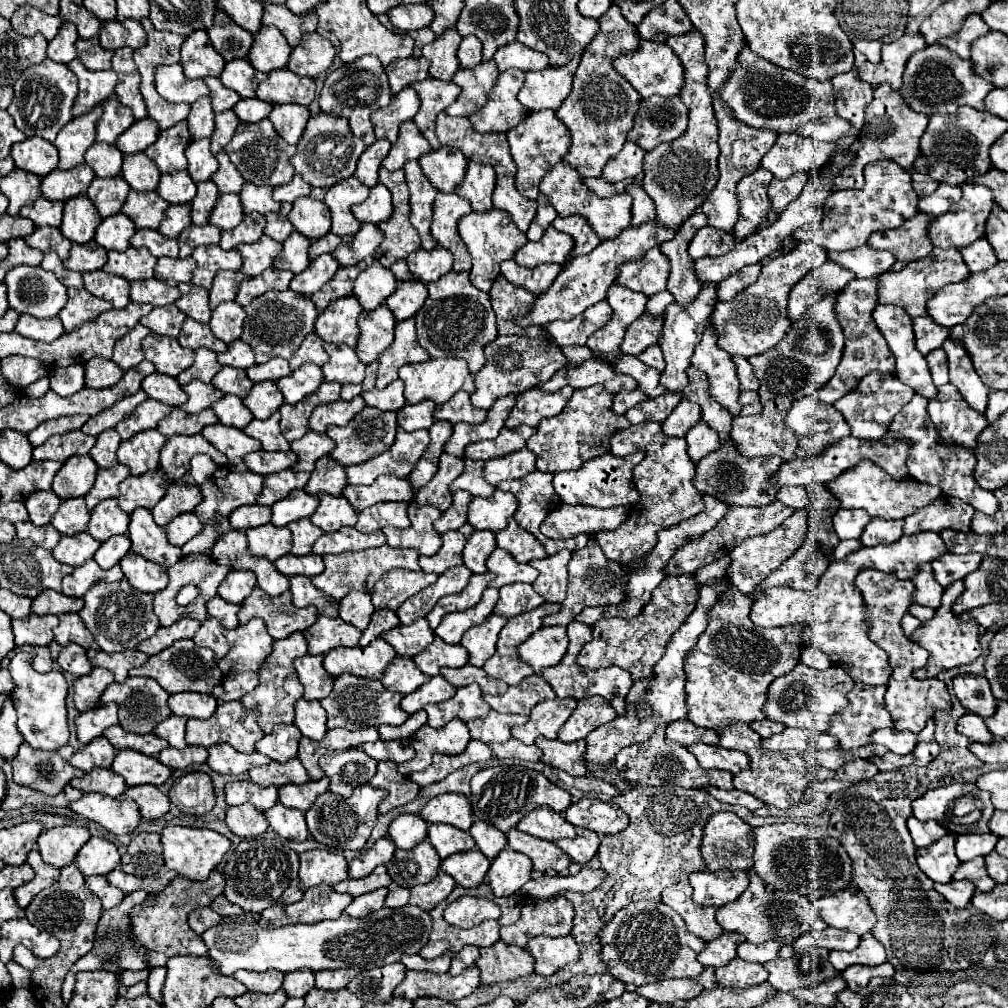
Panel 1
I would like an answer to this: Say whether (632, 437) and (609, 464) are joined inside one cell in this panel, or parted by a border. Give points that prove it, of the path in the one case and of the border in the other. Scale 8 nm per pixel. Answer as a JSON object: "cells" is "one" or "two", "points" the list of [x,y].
{"cells":"two","points":[[609,452],[618,457],[631,455],[639,450],[644,452],[643,459],[633,470],[633,484],[637,491],[637,497],[635,503],[627,508]]}

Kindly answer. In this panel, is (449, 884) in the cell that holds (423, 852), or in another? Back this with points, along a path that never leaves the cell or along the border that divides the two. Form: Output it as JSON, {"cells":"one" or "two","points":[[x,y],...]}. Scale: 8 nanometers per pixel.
{"cells":"two","points":[[411,888],[415,887],[416,885],[430,883],[430,881],[432,881],[432,879],[434,879],[434,877],[438,875],[439,870]]}

